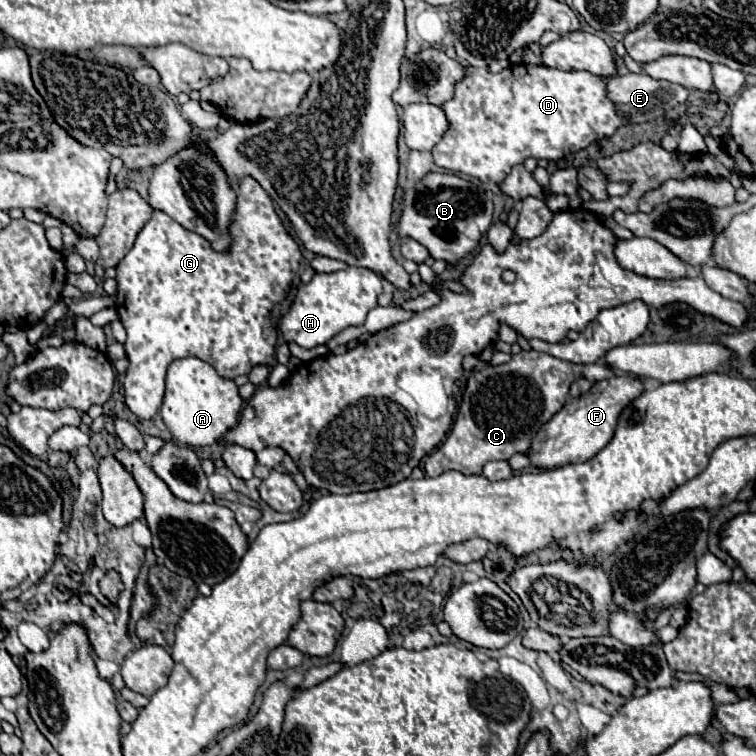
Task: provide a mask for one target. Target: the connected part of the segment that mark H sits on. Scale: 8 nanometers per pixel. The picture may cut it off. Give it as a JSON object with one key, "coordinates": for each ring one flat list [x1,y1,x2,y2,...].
{"coordinates":[[347,267,335,273,315,273,307,285,297,287,297,299,293,299,293,307,281,319,285,341,295,341,303,349,313,349,325,345,345,327,363,325,369,309,377,305,377,297,383,291,381,283,381,275,359,267]]}

